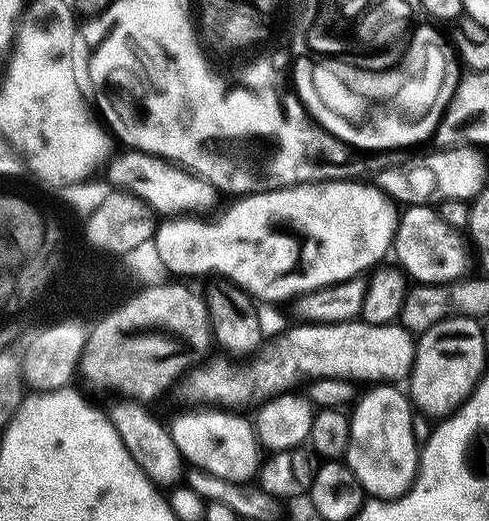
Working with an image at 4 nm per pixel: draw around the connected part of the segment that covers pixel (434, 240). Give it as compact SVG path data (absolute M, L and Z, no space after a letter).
M410 205L400 214L397 223L397 234L393 237L392 252L397 253L396 264L414 282L422 285L443 285L446 281L462 280L470 272L469 269L469 249L465 246L466 238L458 230L452 229L447 223L443 223L440 212L436 208L428 205Z

